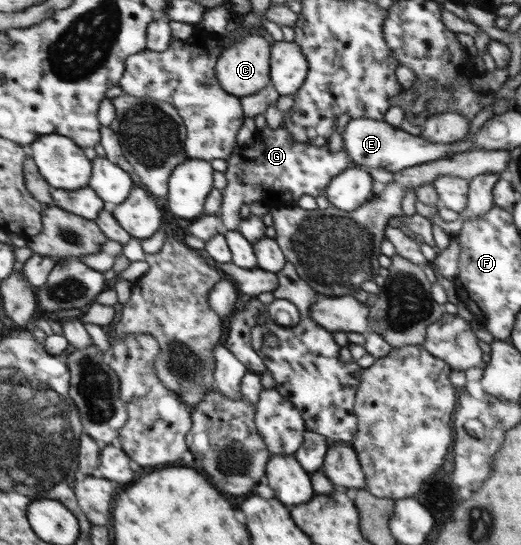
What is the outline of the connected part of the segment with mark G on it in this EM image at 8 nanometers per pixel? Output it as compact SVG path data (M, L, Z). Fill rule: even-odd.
M265 125L263 129L254 133L250 144L239 146L236 152L225 158L227 167L223 174L227 183L221 190L221 209L218 214L222 222L222 230L237 230L237 225L241 221L238 210L244 200L250 196L246 192L248 184L256 184L277 202L294 204L302 194L313 197L322 194L330 180L345 168L364 168L355 164L355 161L348 161L348 158L350 156L343 148L332 152L326 144L322 146L304 144L295 140L290 131L282 126L274 129Z

